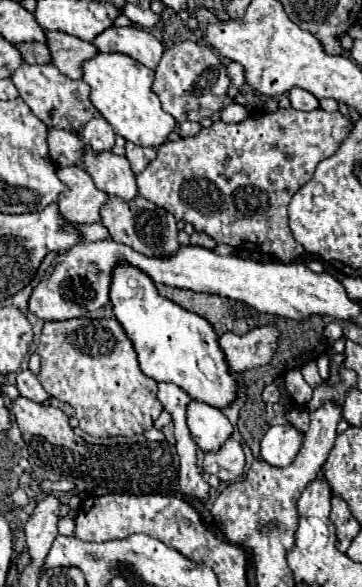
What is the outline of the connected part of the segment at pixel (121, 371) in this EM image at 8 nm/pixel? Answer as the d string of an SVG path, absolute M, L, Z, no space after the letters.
M114 316L108 320L74 318L46 322L40 336L40 358L40 384L50 396L70 404L80 420L80 428L92 436L140 434L164 410L156 396L156 382L140 370L134 344Z

